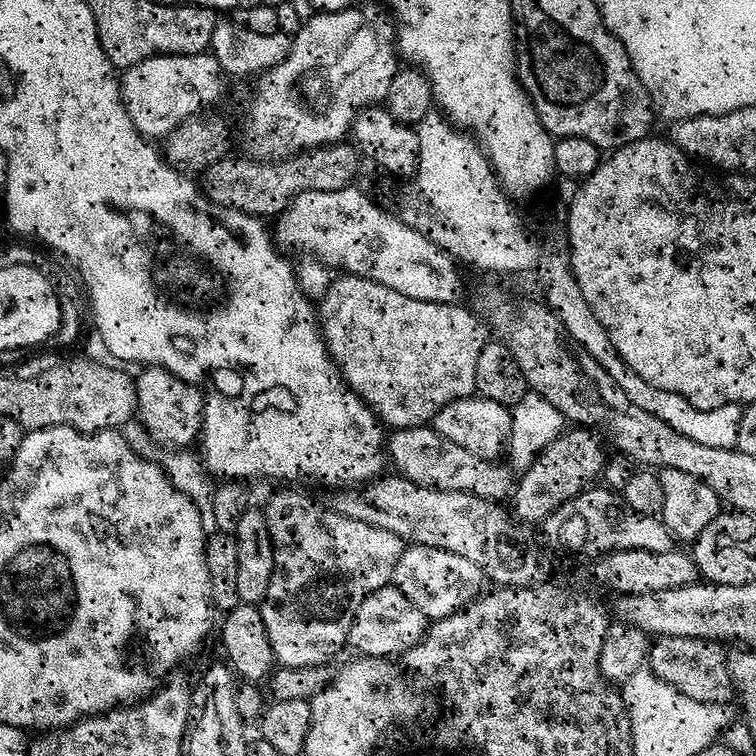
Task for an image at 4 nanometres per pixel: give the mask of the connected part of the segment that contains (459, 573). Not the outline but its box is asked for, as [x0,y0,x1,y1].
[391,544,485,621]

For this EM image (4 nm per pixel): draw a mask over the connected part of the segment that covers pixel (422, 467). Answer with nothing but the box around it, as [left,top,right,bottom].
[388,426,514,501]

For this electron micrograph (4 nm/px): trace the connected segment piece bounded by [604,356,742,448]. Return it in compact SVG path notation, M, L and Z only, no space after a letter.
M608 356L608 360L604 360L604 369L606 374L610 374L610 378L615 382L616 387L624 391L631 404L648 412L654 418L666 422L686 438L715 448L731 448L735 445L738 426L740 425L741 405L727 404L721 408L706 410L705 412L698 410L694 406L690 406L690 402L686 402L686 398L682 398L670 390L650 386L650 382L638 378L638 374L634 374L634 370L630 370L626 366L626 362L621 356Z

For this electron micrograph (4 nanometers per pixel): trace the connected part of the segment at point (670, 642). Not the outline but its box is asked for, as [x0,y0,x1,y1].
[647,636,726,704]

